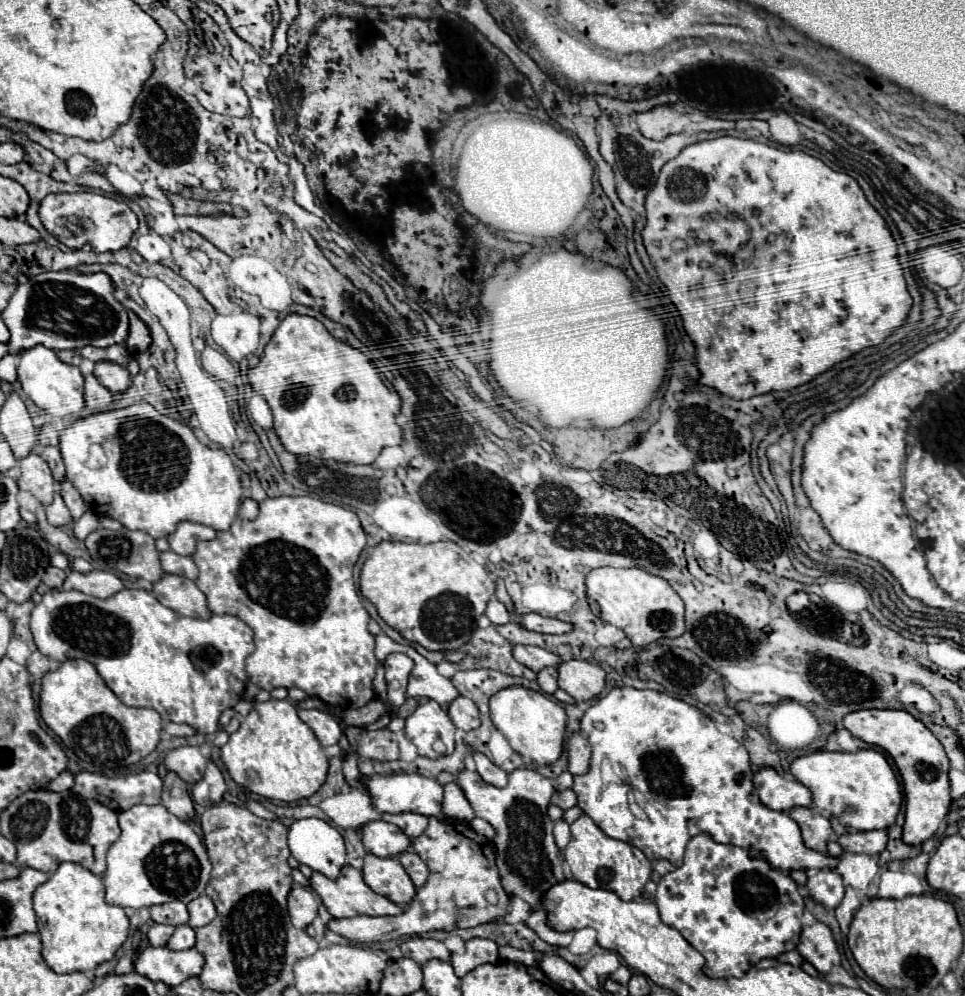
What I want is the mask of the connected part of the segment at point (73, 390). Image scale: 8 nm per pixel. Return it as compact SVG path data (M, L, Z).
M34 346L26 352L22 352L22 362L18 366L18 380L22 384L24 394L42 410L46 410L52 416L72 416L86 408L84 404L84 378L78 370L78 366L70 366L58 360L54 350L48 350L44 346Z

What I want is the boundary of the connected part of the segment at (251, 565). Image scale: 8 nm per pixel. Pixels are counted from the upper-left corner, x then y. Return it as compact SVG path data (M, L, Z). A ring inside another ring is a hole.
M280 496L280 498L266 498L260 502L260 514L256 520L242 520L236 518L232 528L226 532L218 532L218 536L210 542L200 542L196 554L192 560L196 562L200 574L196 580L196 586L206 594L208 598L208 608L212 614L232 614L240 618L246 626L252 628L254 632L254 644L256 652L252 652L246 658L246 674L252 684L256 684L262 690L274 690L274 688L300 688L312 698L320 698L326 704L332 704L342 710L352 710L352 708L362 708L370 700L374 700L374 690L372 690L372 680L376 674L376 658L374 658L374 636L368 632L368 612L364 610L356 584L352 580L352 568L366 546L366 534L360 526L358 516L352 510L346 510L336 504L328 504L310 496L302 498L290 498L290 496Z

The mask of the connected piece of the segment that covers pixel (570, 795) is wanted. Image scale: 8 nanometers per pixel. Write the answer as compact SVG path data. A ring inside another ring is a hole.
M568 788L568 790L560 790L560 792L556 792L556 794L552 796L550 802L556 804L556 806L560 806L562 810L568 810L568 808L576 806L576 794L574 794L572 788Z

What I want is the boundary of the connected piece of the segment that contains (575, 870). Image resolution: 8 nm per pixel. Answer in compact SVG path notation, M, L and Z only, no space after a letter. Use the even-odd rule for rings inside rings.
M582 814L572 826L572 840L564 848L566 862L572 870L574 880L588 888L604 888L614 892L620 900L634 900L644 892L644 884L650 880L652 866L648 858L638 850L638 856L634 854L634 848L622 840L614 840L606 836L592 820L590 816Z

